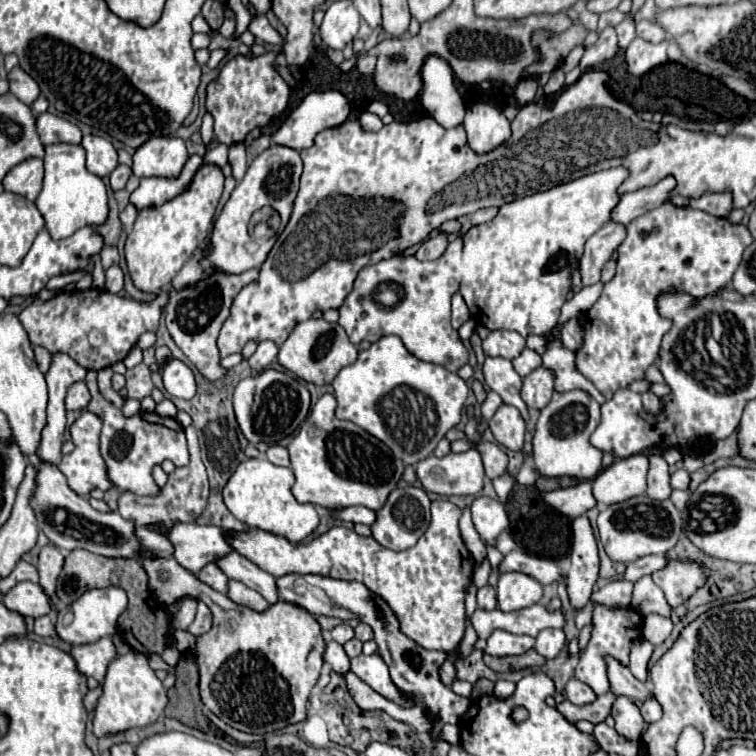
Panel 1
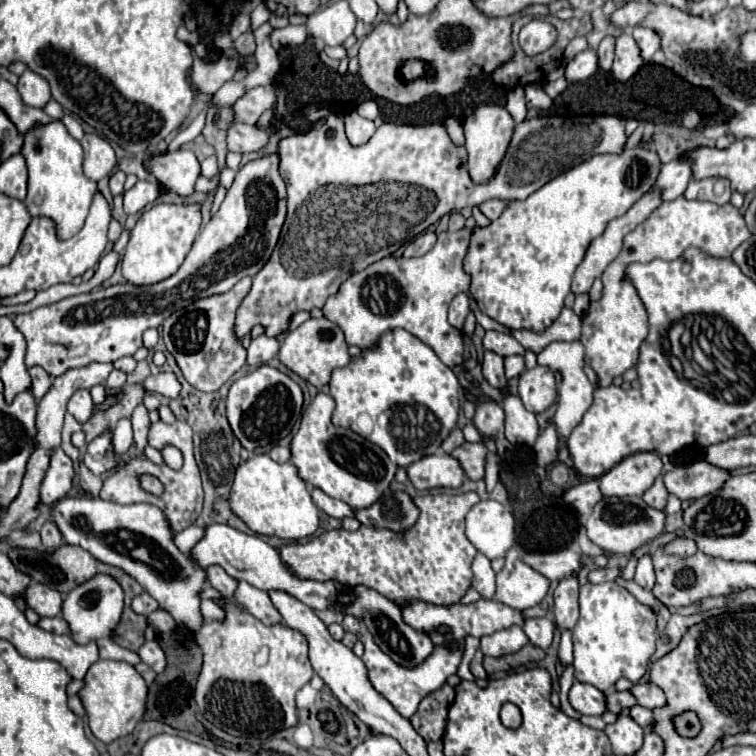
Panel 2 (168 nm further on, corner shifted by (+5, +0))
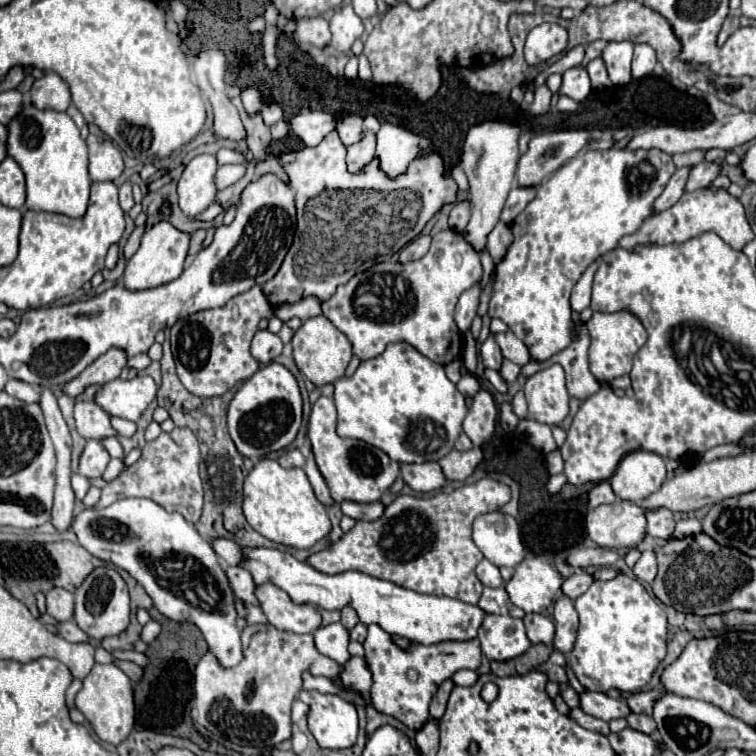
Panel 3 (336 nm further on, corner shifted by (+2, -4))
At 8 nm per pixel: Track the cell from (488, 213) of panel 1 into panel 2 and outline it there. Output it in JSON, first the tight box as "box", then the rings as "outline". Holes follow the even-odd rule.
{"box":[478,199,506,221],"outline":[[[492,199],[492,201],[486,201],[486,203],[478,205],[478,207],[480,207],[480,211],[482,211],[490,221],[494,221],[494,219],[500,217],[500,213],[502,213],[504,207],[506,207],[506,203],[500,201],[500,199]]]}

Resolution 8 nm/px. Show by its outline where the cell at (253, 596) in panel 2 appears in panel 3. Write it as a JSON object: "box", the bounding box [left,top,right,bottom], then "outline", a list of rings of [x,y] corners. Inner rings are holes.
{"box":[259,583,321,633],"outline":[[[271,583],[259,585],[259,603],[269,623],[277,629],[293,633],[313,633],[321,627],[321,613],[315,605],[291,601],[291,597],[283,589]]]}

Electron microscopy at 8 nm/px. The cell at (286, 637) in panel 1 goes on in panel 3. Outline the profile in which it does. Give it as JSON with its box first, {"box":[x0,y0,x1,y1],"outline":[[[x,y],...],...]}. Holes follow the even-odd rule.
{"box":[195,625,343,747],"outline":[[[247,625],[243,629],[243,661],[239,667],[223,669],[207,653],[195,669],[197,723],[213,735],[235,745],[275,747],[291,737],[291,703],[303,687],[301,673],[311,671],[333,681],[343,691],[339,673],[343,665],[315,651],[313,635],[279,631],[273,625]]]}

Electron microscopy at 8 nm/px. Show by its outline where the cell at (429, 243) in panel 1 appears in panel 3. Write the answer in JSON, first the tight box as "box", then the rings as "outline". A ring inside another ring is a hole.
{"box":[399,235,431,263],"outline":[[[421,235],[419,239],[411,241],[409,245],[405,245],[399,251],[399,263],[407,263],[407,261],[413,261],[413,259],[421,259],[429,251],[429,245],[431,245],[431,237],[429,235]]]}

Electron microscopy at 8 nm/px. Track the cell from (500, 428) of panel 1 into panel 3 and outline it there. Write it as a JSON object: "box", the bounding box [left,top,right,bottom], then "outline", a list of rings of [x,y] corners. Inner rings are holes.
{"box":[463,389,497,447],"outline":[[[479,389],[473,397],[473,405],[463,421],[463,431],[471,439],[473,447],[481,447],[495,431],[497,425],[497,405],[487,389]]]}

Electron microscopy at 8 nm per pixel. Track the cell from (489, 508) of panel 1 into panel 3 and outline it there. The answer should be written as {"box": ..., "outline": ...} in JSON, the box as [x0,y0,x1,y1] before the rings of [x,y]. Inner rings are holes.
{"box":[473,511,525,567],"outline":[[[493,511],[473,523],[473,539],[481,553],[497,567],[517,567],[525,559],[519,525],[511,515]]]}

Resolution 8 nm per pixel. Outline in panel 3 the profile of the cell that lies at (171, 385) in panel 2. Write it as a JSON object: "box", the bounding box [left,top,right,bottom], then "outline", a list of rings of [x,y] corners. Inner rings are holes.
{"box":[93,375,157,421],"outline":[[[137,375],[135,379],[127,381],[117,377],[97,389],[93,403],[97,403],[111,417],[137,421],[155,399],[155,393],[157,385],[149,375]]]}

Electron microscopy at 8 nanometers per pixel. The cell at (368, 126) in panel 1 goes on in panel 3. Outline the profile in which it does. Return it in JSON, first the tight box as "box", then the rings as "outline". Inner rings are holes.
{"box":[347,131,375,173],"outline":[[[365,131],[363,141],[347,149],[347,169],[349,173],[359,173],[373,159],[375,159],[375,135]]]}

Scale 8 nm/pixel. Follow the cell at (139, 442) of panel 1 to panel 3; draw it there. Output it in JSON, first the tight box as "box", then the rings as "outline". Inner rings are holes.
{"box":[77,441,109,479],"outline":[[[87,441],[83,453],[81,453],[81,459],[79,459],[79,469],[77,473],[87,477],[87,479],[95,479],[95,477],[101,477],[105,467],[109,463],[109,453],[107,449],[99,443],[99,441]]]}

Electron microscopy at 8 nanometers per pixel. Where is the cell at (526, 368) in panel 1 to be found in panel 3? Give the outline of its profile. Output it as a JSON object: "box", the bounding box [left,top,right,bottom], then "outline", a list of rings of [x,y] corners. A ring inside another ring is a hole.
{"box":[499,361,521,383],"outline":[[[503,361],[503,365],[501,365],[501,369],[499,369],[499,373],[501,373],[501,377],[507,381],[507,383],[511,383],[511,381],[515,381],[517,377],[519,377],[519,373],[521,373],[521,367],[517,365],[517,363],[513,363],[513,361]]]}

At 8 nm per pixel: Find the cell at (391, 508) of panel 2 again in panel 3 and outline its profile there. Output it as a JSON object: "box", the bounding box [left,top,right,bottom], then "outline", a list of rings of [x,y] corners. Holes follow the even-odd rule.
{"box":[341,501,383,519],"outline":[[[343,501],[341,503],[341,511],[343,515],[347,517],[353,517],[353,519],[379,519],[379,515],[383,513],[383,503],[375,501],[375,503],[355,503],[355,501]]]}

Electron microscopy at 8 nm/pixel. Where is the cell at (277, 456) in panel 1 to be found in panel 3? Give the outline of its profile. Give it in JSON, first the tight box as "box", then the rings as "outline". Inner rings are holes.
{"box":[279,449,305,469],"outline":[[[299,449],[287,451],[287,453],[283,453],[279,457],[279,465],[287,467],[287,469],[291,469],[291,467],[303,467],[303,463],[305,463],[305,457],[303,457],[303,453]]]}

